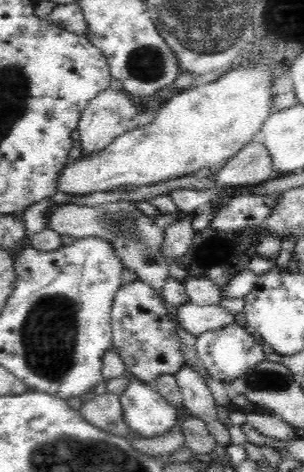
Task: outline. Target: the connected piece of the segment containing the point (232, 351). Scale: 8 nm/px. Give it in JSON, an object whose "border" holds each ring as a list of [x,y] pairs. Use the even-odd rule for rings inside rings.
{"border":[[[236,322],[213,331],[205,331],[196,338],[198,358],[203,362],[204,369],[221,383],[230,383],[245,375],[245,371],[265,361],[266,351],[268,351],[258,337],[249,333],[247,327],[243,328]]]}

